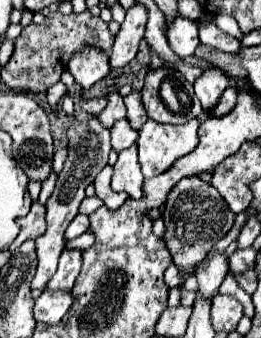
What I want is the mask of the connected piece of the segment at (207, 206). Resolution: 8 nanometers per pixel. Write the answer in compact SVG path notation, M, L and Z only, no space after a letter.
M198 176L182 178L178 184L174 184L170 194L166 196L162 218L166 226L162 240L166 242L166 248L170 248L172 262L182 270L182 274L190 274L234 224L234 214L218 194L218 190L208 186L208 182L202 182Z

